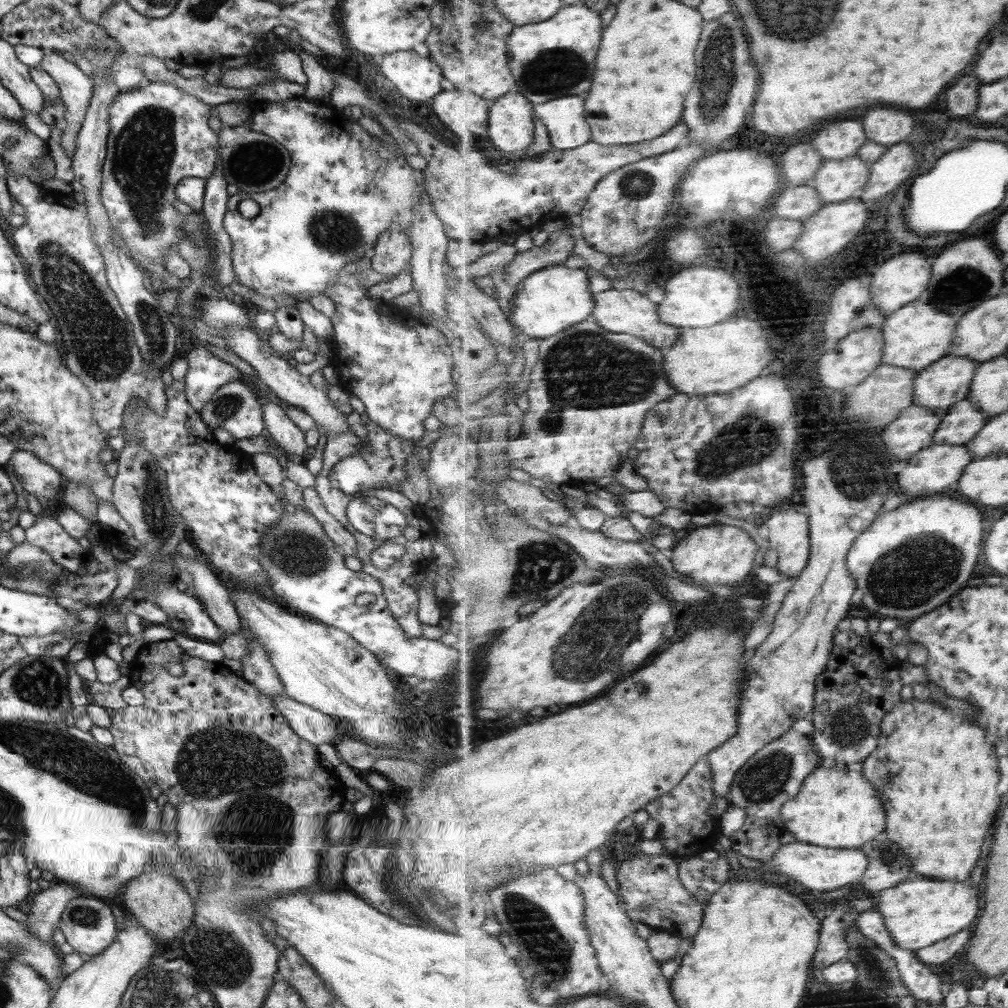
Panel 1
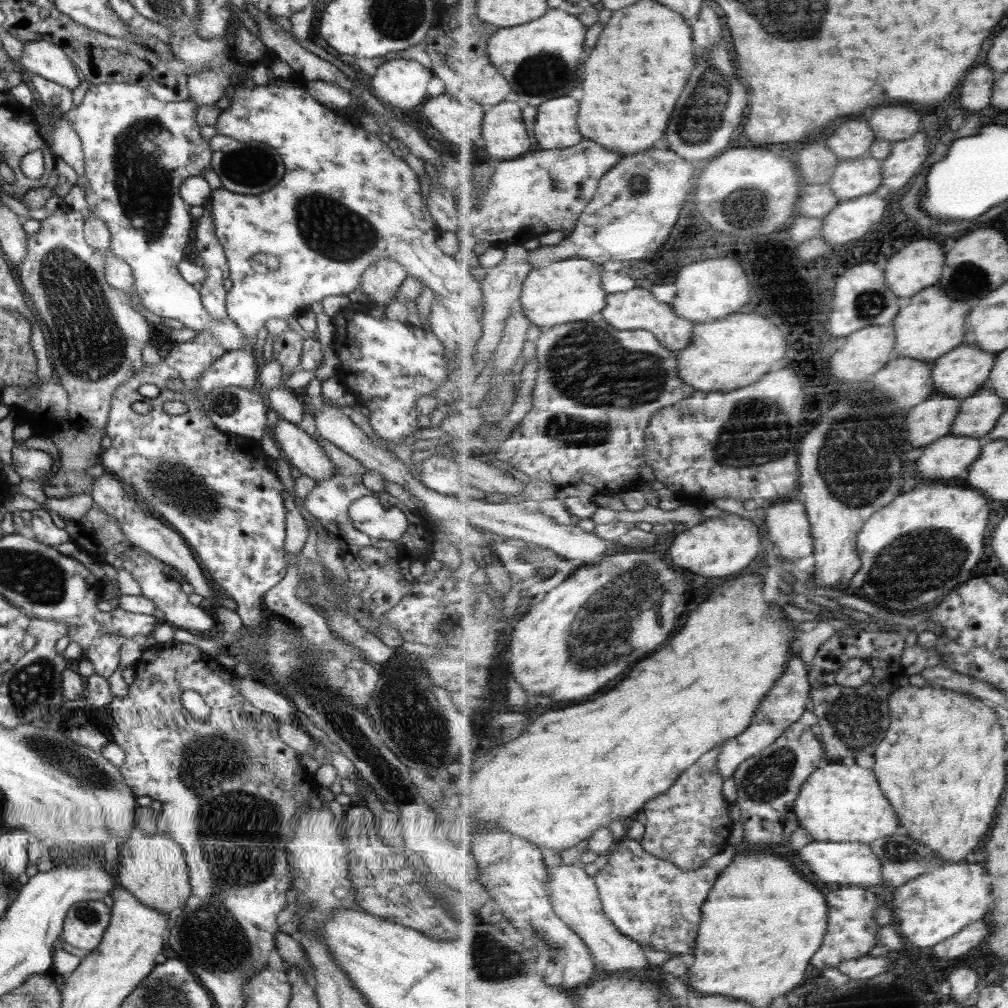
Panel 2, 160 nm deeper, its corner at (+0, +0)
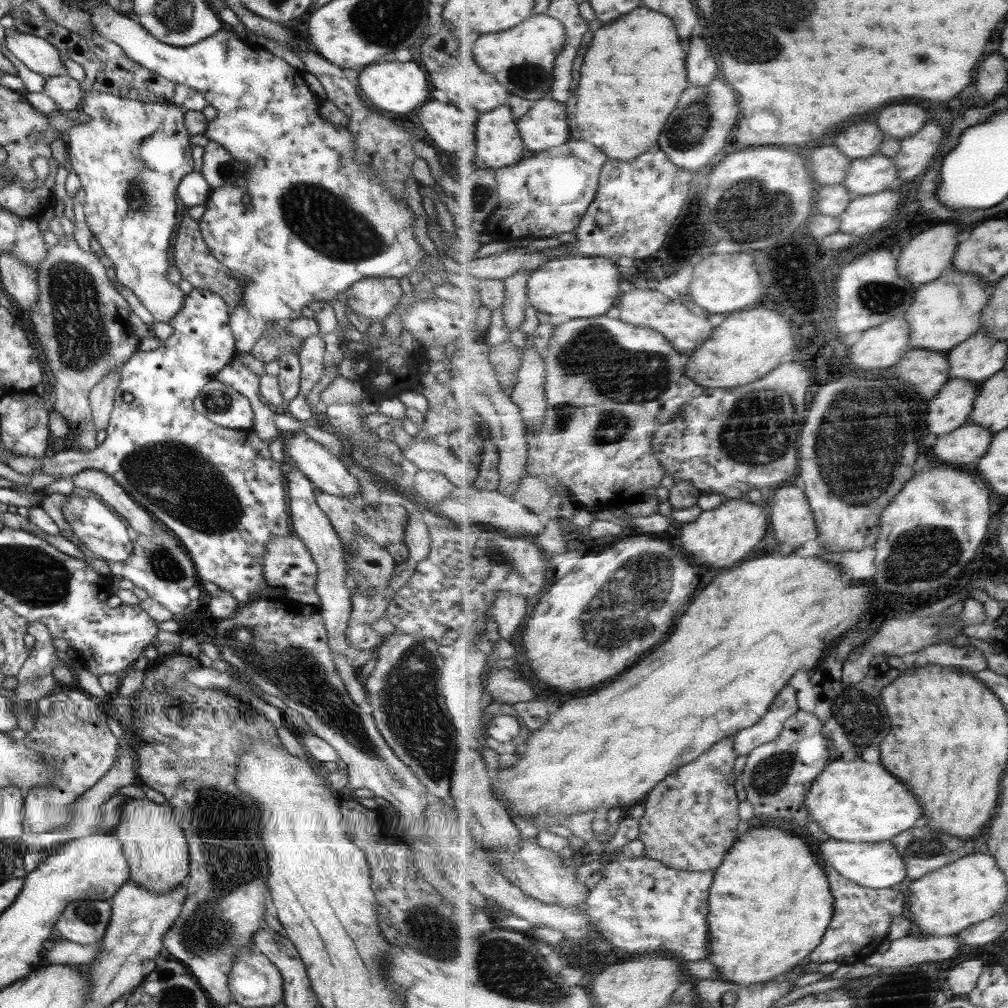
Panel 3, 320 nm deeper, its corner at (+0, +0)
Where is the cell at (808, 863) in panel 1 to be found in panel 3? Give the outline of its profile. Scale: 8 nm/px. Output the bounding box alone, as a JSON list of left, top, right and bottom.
[820,838,908,888]

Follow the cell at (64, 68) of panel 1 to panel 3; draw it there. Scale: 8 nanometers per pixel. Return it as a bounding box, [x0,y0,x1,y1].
[5,31,63,77]

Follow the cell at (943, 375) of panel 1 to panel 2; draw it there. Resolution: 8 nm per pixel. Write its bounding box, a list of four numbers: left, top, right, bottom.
[935,342,998,401]

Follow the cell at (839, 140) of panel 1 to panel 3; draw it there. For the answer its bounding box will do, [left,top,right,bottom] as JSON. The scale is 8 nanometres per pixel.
[836,124,886,159]

